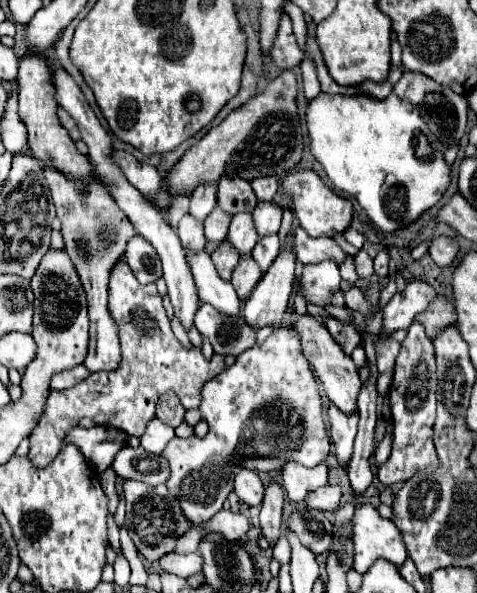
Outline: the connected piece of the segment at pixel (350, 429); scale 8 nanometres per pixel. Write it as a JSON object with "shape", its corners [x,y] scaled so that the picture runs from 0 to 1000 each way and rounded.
{"shape":[[[692,680],[683,696],[692,710],[692,740],[700,747],[709,777],[713,784],[725,784],[725,777],[738,771],[738,754],[751,723],[751,693],[742,693],[742,700],[725,700],[721,693],[709,693],[700,680]]]}

